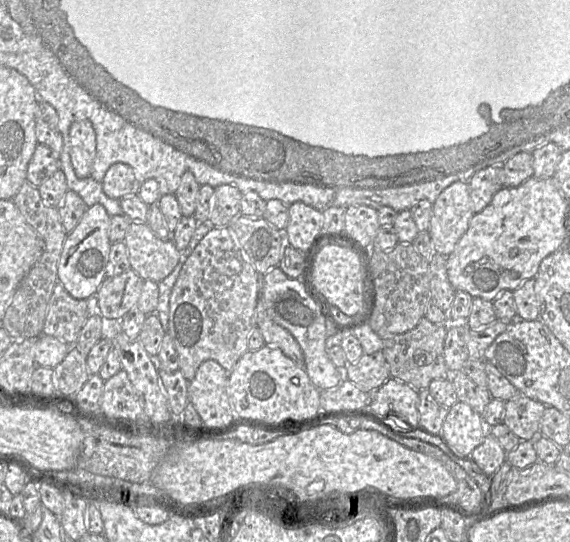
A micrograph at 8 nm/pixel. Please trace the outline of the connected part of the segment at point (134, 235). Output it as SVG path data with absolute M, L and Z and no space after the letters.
M130 221L123 242L131 269L144 280L161 282L179 262L180 251L174 242L159 238L145 222Z

